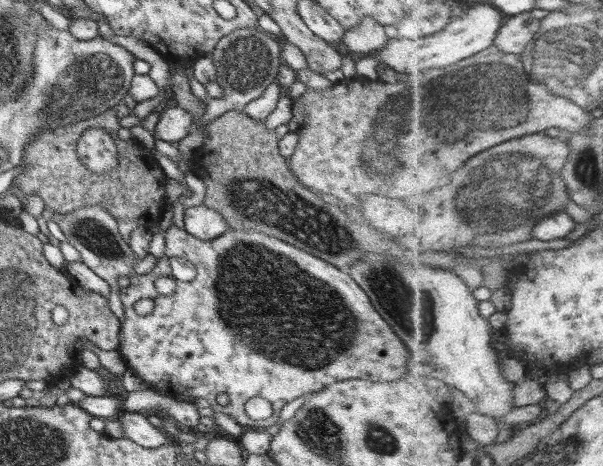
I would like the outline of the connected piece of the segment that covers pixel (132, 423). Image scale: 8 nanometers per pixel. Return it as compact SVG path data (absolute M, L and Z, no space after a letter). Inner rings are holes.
M127 412L119 419L123 422L124 437L138 443L141 447L155 449L172 442L173 444L178 443L165 431L152 425L145 416L137 412Z

